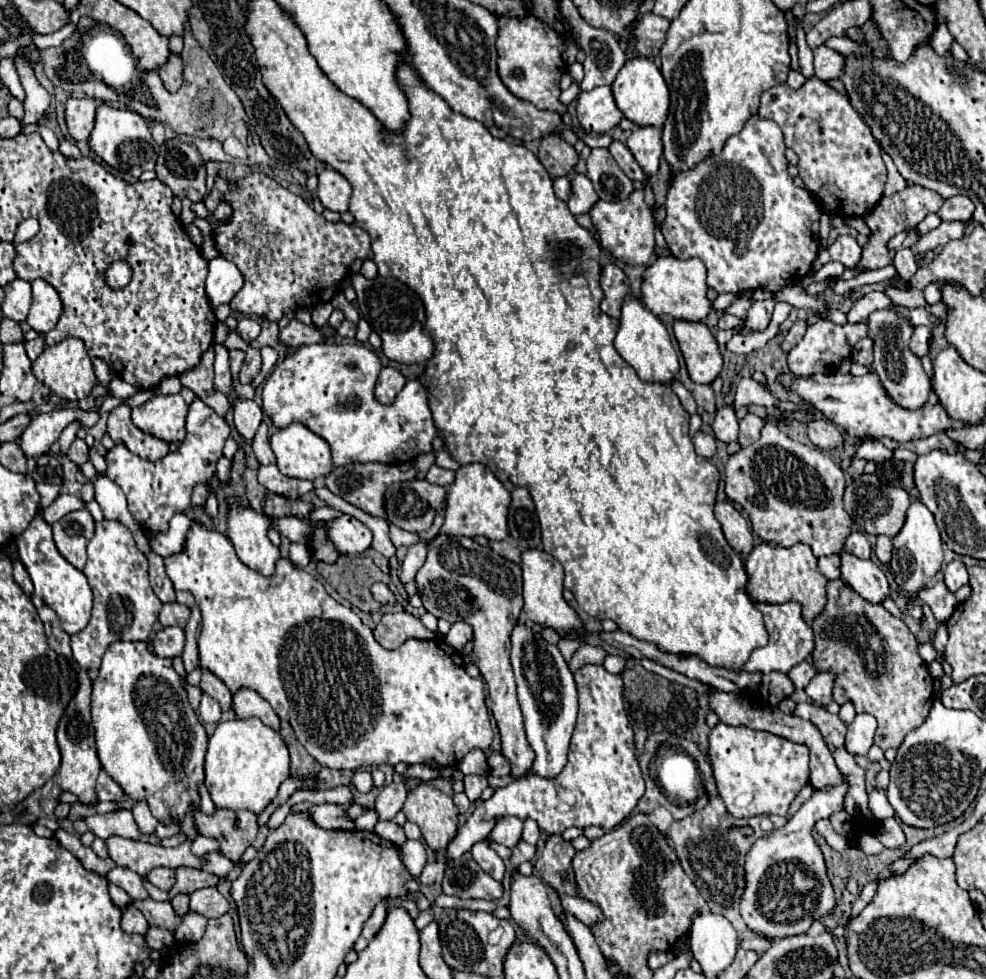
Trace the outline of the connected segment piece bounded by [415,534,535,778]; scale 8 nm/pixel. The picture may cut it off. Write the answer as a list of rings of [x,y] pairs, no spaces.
[[[437,534],[435,538],[427,540],[427,560],[425,564],[419,568],[415,582],[417,582],[417,592],[423,600],[423,606],[427,612],[431,612],[437,618],[443,620],[463,620],[469,626],[473,626],[473,650],[465,652],[461,650],[461,658],[465,660],[465,664],[475,664],[483,676],[483,680],[487,682],[489,688],[489,700],[491,700],[491,712],[493,718],[499,726],[501,732],[501,754],[509,760],[511,764],[511,776],[515,778],[525,778],[529,768],[533,766],[535,760],[535,752],[531,750],[527,736],[525,736],[525,728],[523,728],[523,716],[519,710],[519,702],[517,702],[517,694],[515,694],[515,680],[513,680],[513,670],[511,670],[511,662],[509,662],[509,648],[511,642],[509,634],[511,634],[511,626],[519,620],[521,616],[521,608],[523,608],[523,598],[521,598],[521,568],[519,564],[513,564],[509,560],[503,558],[503,564],[483,564],[485,556],[489,558],[489,554],[485,552],[485,548],[463,548],[461,546],[461,538],[459,536],[447,536],[447,534]]]

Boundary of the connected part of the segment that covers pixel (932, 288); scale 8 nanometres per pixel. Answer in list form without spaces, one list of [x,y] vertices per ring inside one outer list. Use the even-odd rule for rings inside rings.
[[[937,280],[937,282],[931,282],[923,292],[925,292],[925,300],[927,300],[927,304],[929,306],[935,306],[935,304],[939,304],[941,302],[941,290],[945,288],[945,286],[949,286],[951,282],[941,282],[941,280]]]

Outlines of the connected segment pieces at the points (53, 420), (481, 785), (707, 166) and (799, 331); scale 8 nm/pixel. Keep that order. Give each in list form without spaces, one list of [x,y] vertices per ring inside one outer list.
[[[63,406],[45,414],[37,414],[27,430],[21,436],[21,448],[25,456],[41,456],[47,454],[51,444],[59,440],[61,432],[71,424],[71,422],[81,422],[83,428],[95,426],[99,420],[99,414],[95,410],[83,410],[83,408],[71,408]]]
[[[465,776],[463,782],[465,782],[465,794],[467,794],[467,798],[469,798],[471,802],[479,800],[481,792],[489,786],[485,776]]]
[[[757,114],[751,116],[743,130],[735,136],[731,136],[725,146],[723,146],[723,152],[719,156],[707,156],[705,160],[697,162],[693,168],[685,170],[685,172],[679,172],[675,174],[675,178],[671,180],[671,186],[669,186],[669,192],[667,192],[667,220],[663,224],[663,236],[669,244],[669,250],[673,252],[675,258],[679,260],[689,260],[689,258],[701,258],[707,266],[707,286],[709,288],[715,288],[719,294],[723,292],[739,292],[739,290],[757,290],[757,288],[763,288],[763,290],[781,290],[783,286],[793,286],[793,284],[799,284],[807,272],[811,270],[813,266],[813,260],[817,258],[817,252],[819,252],[819,214],[821,214],[821,206],[819,202],[803,188],[795,186],[793,178],[789,176],[789,162],[785,158],[785,142],[783,142],[783,132],[781,128],[773,122],[773,120],[765,120],[765,118],[759,118]]]
[[[797,320],[793,326],[791,326],[791,330],[789,330],[789,334],[785,334],[785,344],[783,344],[783,350],[785,352],[789,352],[801,338],[803,338],[803,334],[805,334],[805,330],[807,330],[807,322],[805,320]]]

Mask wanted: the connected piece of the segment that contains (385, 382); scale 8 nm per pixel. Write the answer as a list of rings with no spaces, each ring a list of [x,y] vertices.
[[[383,368],[379,372],[377,384],[375,384],[375,398],[381,404],[391,404],[393,398],[401,392],[401,388],[405,386],[405,376],[401,372],[397,372],[395,368]]]

